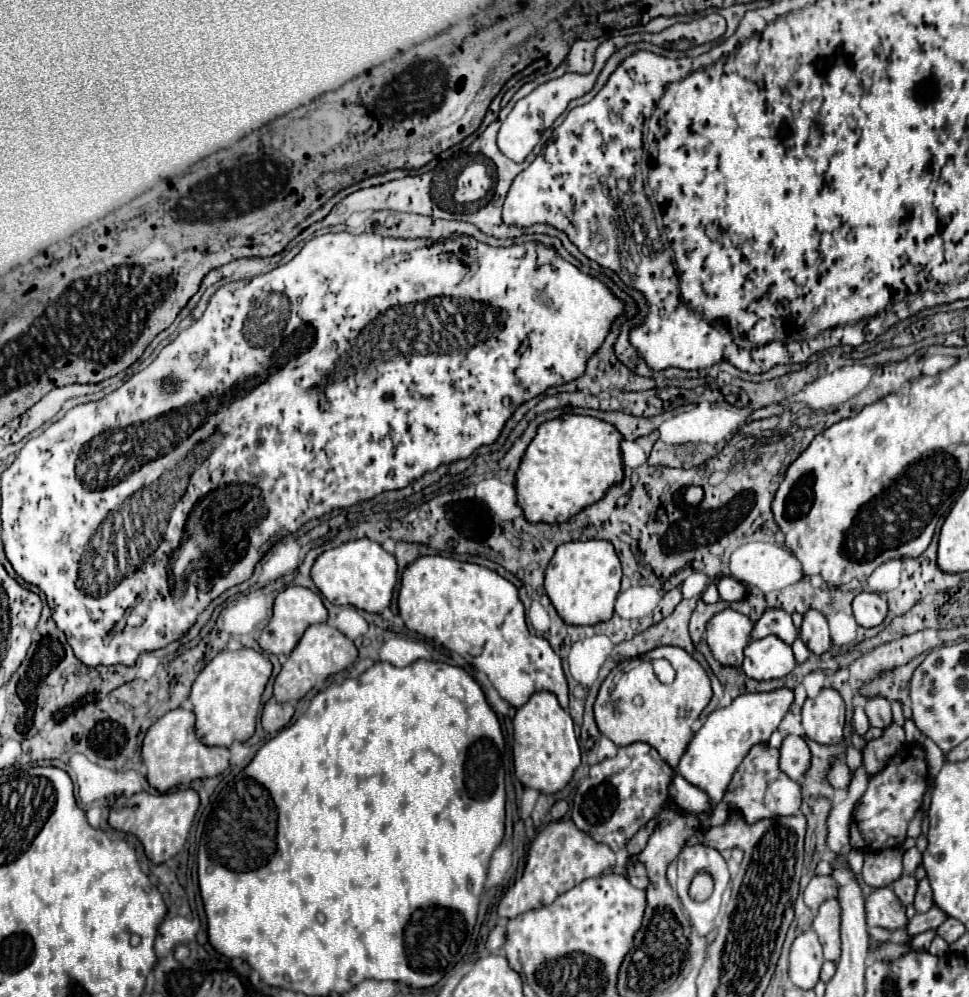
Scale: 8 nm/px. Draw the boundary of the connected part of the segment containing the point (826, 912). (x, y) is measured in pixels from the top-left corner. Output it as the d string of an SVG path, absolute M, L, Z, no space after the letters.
M826 900L820 906L812 928L818 934L820 944L824 946L824 958L838 962L838 956L840 956L840 904L838 900Z

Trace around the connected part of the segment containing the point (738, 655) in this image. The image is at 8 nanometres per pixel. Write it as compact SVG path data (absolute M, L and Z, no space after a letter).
M730 608L716 614L706 626L706 642L714 658L724 666L742 666L744 648L750 642L754 624L748 616Z

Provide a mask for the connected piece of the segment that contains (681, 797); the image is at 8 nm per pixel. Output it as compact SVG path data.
M676 774L672 780L670 798L680 808L684 808L686 812L692 812L692 814L702 814L702 812L710 810L710 798L706 796L706 792L702 792L700 788L686 782L680 774Z

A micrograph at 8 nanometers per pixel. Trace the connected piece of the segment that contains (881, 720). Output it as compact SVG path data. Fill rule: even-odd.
M872 698L866 704L866 716L870 720L870 726L876 728L888 728L892 724L892 710L890 710L890 702L886 698Z

